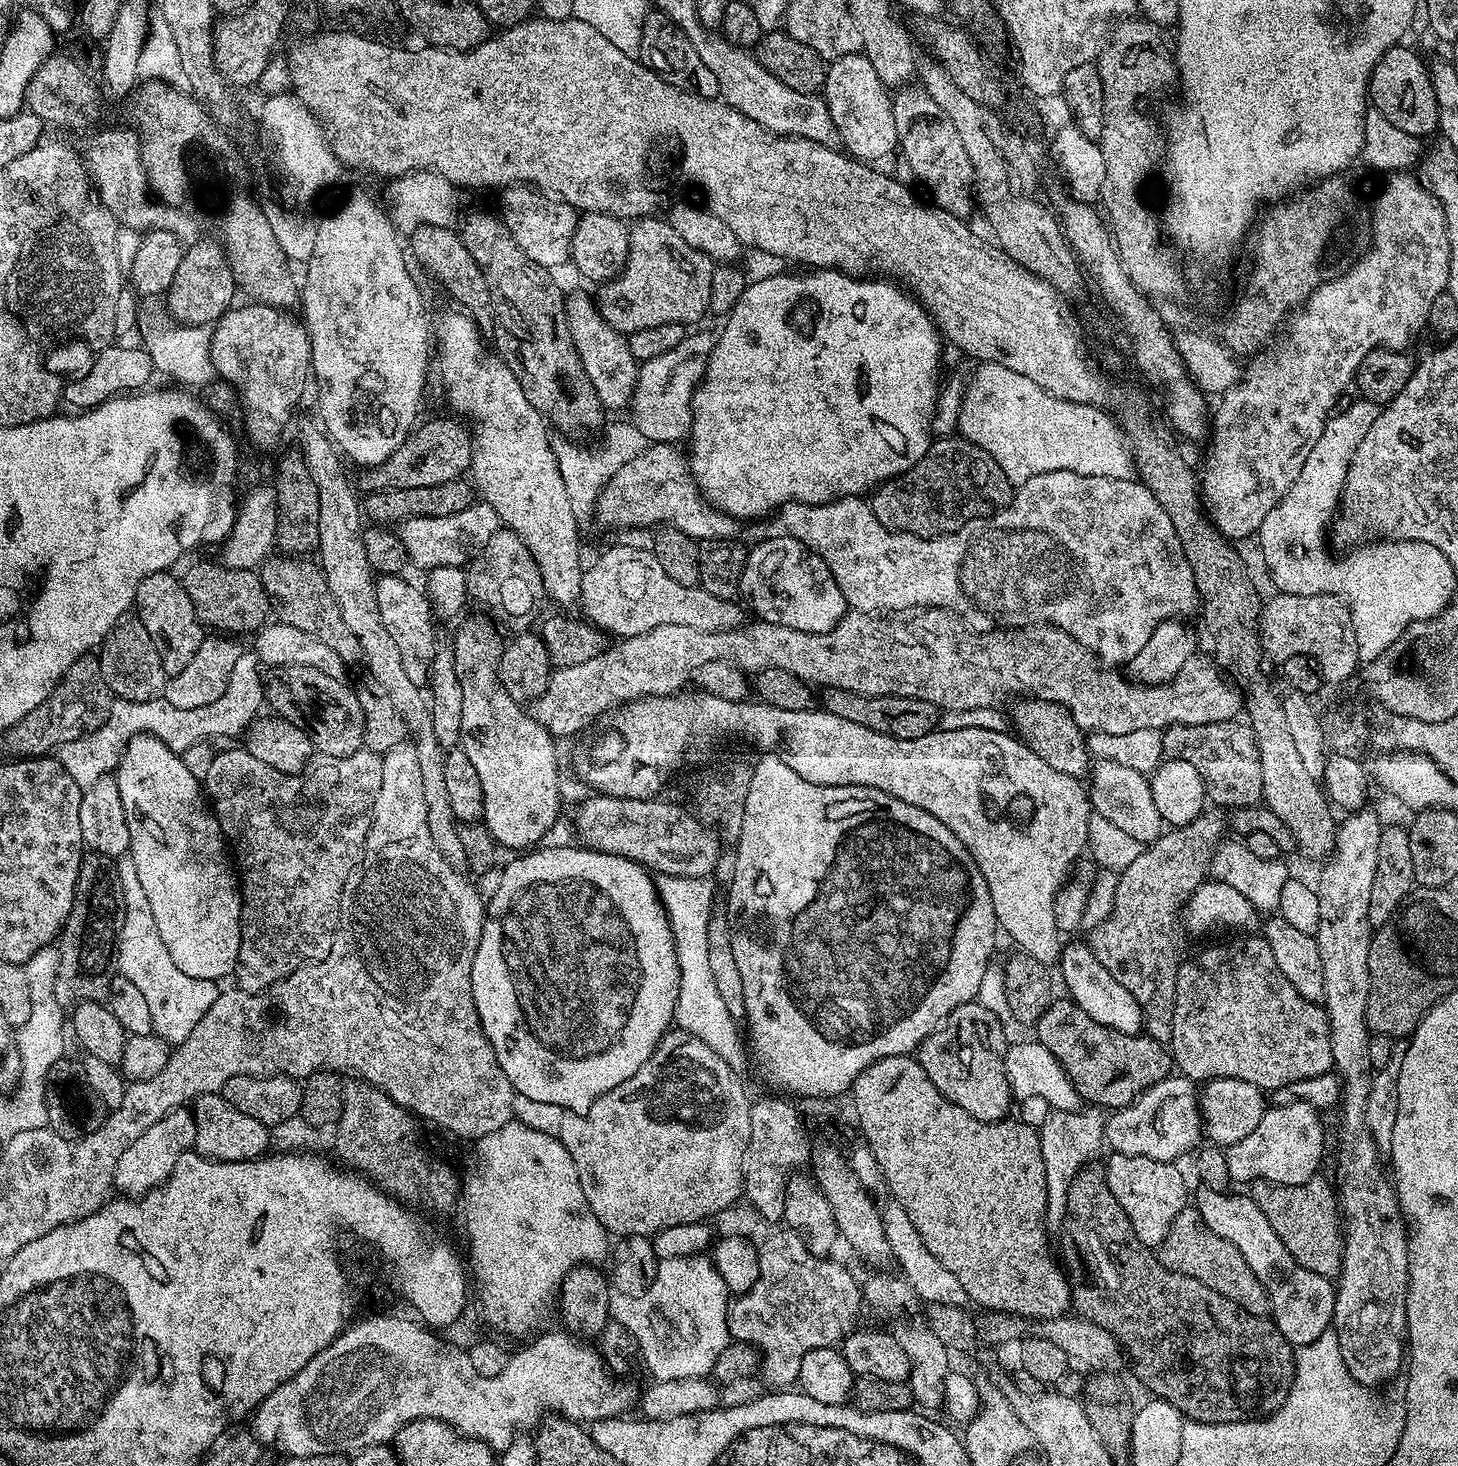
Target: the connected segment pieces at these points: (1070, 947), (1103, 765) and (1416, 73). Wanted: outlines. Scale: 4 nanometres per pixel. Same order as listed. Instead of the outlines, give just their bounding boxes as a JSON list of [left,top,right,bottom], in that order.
[[1059,943,1144,1035],[1088,759,1164,844],[1368,46,1439,138]]

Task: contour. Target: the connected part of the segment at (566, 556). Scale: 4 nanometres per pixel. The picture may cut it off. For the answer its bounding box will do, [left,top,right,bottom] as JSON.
[434,311,580,609]

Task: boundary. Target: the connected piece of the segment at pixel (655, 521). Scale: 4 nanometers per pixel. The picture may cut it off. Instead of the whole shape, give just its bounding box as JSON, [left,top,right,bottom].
[594,444,737,540]

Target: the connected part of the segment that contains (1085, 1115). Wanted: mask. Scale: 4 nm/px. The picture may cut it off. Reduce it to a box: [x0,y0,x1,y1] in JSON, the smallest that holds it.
[1040,1106,1105,1230]

